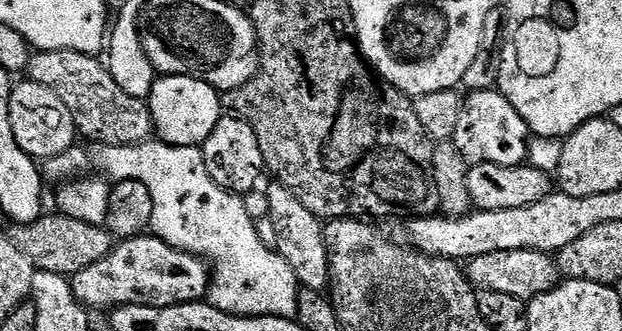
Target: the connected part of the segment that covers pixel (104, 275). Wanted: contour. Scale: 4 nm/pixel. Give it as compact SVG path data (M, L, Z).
M138 236L118 241L112 253L74 274L71 289L76 301L85 308L94 306L108 311L119 306L153 306L162 310L202 299L210 277L210 269L202 259L172 250L155 236Z

